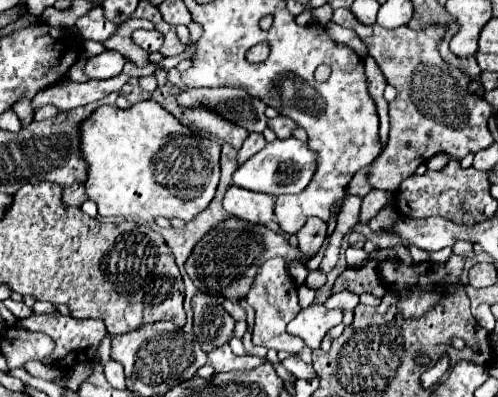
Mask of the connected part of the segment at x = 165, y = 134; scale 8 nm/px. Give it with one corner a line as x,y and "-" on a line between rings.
140,101
128,109
98,107
94,115
82,123
82,155
88,163
86,191
88,197
96,201
100,217
136,215
144,221
154,221
156,217
190,221
214,199
220,179
220,143
194,133
156,101

